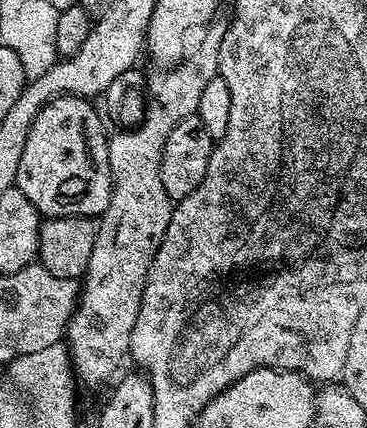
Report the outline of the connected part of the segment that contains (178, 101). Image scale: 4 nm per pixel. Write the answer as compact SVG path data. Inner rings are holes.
M214 23L207 28L196 48L176 66L163 68L158 73L150 73L146 82L146 114L133 129L115 132L108 140L108 163L110 164L110 202L98 221L96 247L92 247L92 259L88 259L85 277L80 281L78 305L66 325L64 344L70 351L70 363L74 367L75 378L86 385L98 385L106 381L118 369L118 364L127 360L132 339L132 327L140 311L148 271L152 259L168 231L172 212L172 199L164 191L164 179L160 179L160 163L164 143L172 135L180 119L188 119L197 114L200 107L200 94L218 71L218 52L226 25Z

